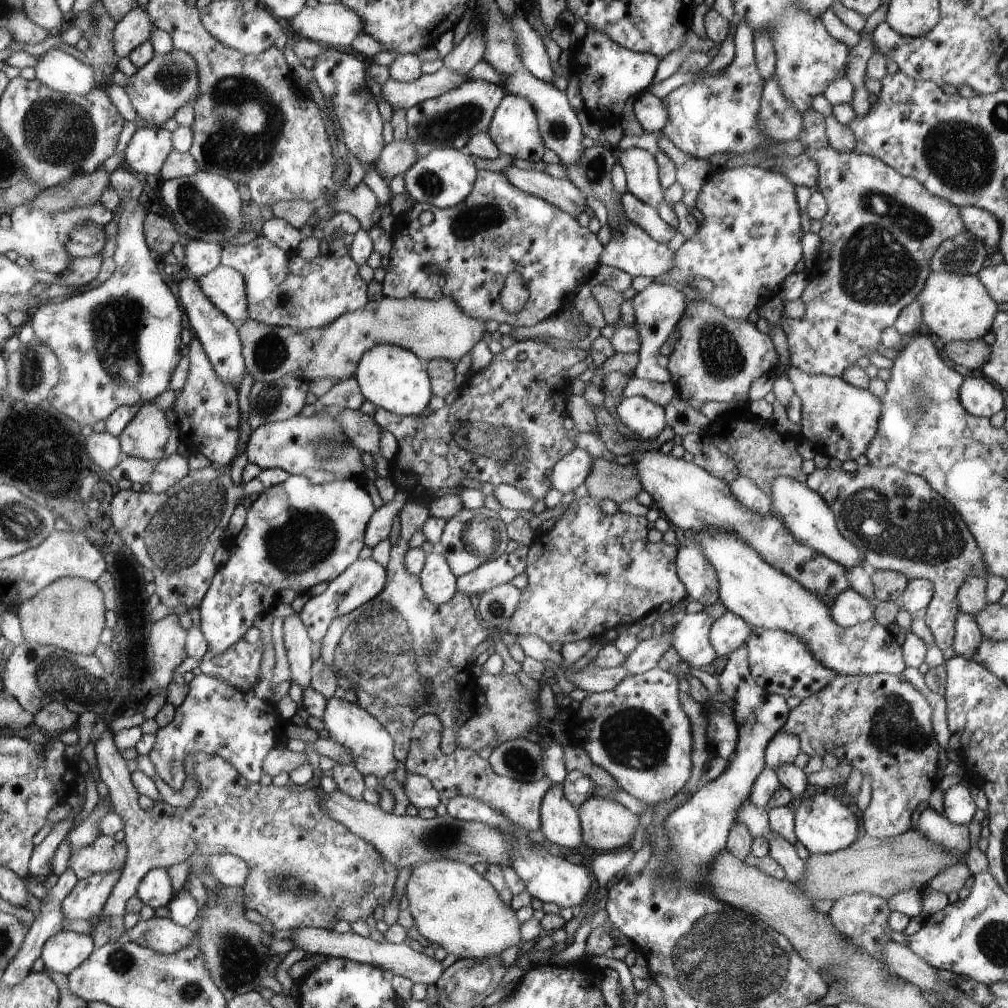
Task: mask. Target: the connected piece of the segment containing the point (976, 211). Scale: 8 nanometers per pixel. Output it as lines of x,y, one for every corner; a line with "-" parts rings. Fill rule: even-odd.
959,207
959,213
965,222
966,232
980,239
991,253
997,252
1001,240
998,219
987,210
976,207

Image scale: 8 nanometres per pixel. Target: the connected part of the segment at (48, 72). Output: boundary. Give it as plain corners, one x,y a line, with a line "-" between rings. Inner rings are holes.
66,47
49,49
34,67
36,79
54,91
69,95
85,95
97,86
93,68
78,59

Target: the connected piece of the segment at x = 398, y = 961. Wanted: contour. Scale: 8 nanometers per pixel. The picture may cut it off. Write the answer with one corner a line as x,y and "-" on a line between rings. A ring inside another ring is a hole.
318,927
296,929
293,936
290,936
289,939
293,941
295,949
300,948
300,950
310,952
312,955
323,954
325,957
345,958
361,963
378,965
380,968
390,972
392,976
405,976
414,983
422,983
426,986
435,985
440,975
444,972
440,962
434,960
433,957
418,952
415,946
406,945
406,943
398,944
386,941
383,944
379,944
370,937
365,938
357,933
337,933
335,930
329,931

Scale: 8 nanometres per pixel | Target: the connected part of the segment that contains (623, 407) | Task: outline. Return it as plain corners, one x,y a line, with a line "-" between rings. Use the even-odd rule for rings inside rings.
622,397
613,404
612,410
622,424
642,440
652,442
667,425
663,406
646,397

